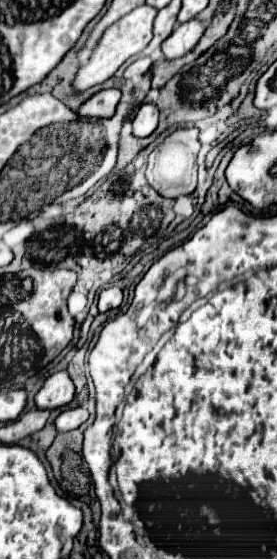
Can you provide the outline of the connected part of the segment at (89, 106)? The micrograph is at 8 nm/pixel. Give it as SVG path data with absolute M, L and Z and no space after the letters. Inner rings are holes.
M101 89L95 95L91 95L77 109L77 113L81 117L113 117L119 99L121 99L121 91L119 89Z

